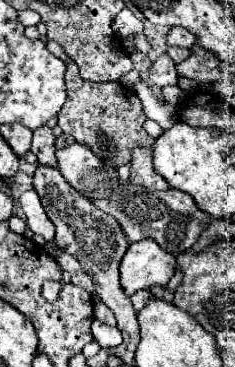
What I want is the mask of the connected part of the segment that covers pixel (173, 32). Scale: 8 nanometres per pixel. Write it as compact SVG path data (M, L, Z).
M180 26L173 27L168 33L168 46L182 46L192 48L194 46L194 34Z

